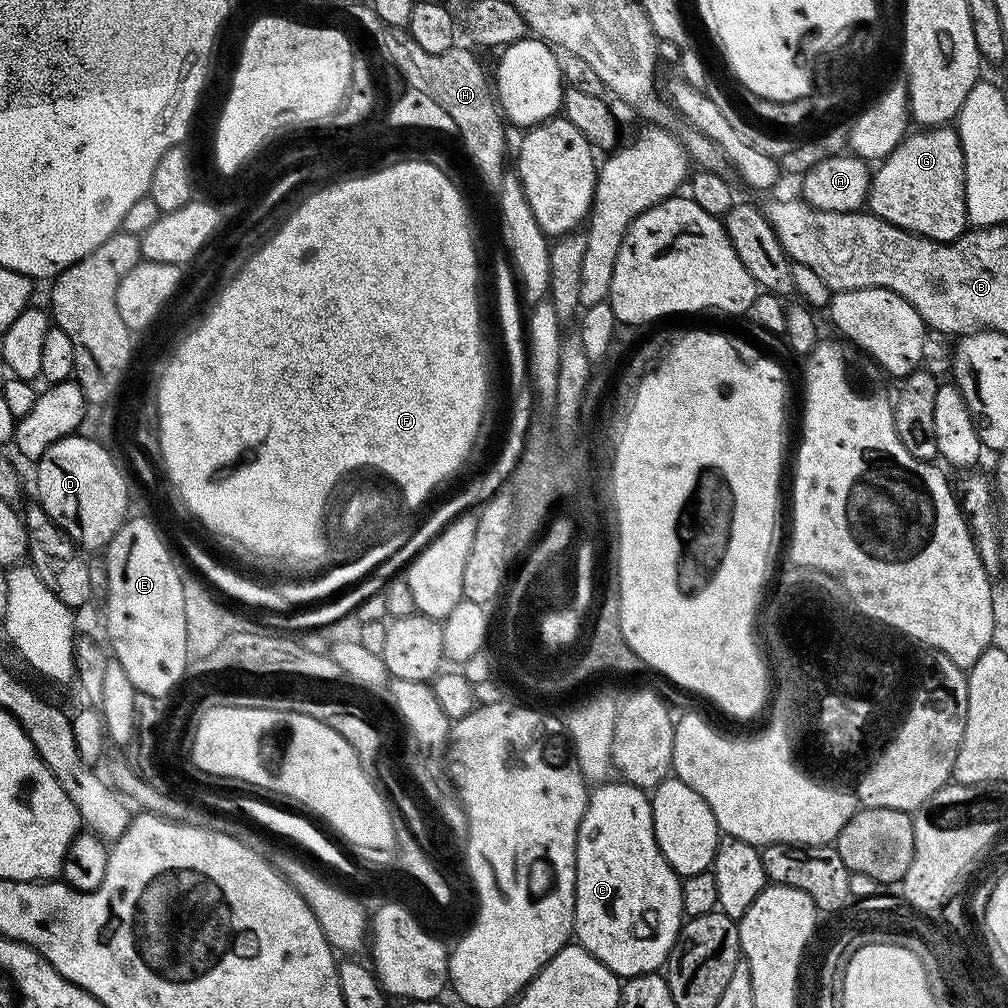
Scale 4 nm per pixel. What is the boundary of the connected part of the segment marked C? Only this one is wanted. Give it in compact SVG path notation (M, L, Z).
M605 782L591 789L584 817L576 831L576 926L574 936L580 947L588 951L594 958L598 958L598 962L605 964L615 976L627 978L647 972L660 972L667 965L668 955L671 954L672 948L676 944L680 925L684 923L686 917L682 910L681 877L677 876L675 870L670 866L670 862L666 862L666 858L654 838L654 818L652 817L652 801L649 793L645 789L636 788L627 782L612 783Z

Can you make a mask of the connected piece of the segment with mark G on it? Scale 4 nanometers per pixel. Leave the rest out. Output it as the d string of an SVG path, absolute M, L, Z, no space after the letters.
M928 126L904 137L895 150L872 172L872 184L868 188L867 211L907 232L930 238L934 242L948 244L969 231L966 210L966 186L964 185L964 151L959 131L952 126Z

